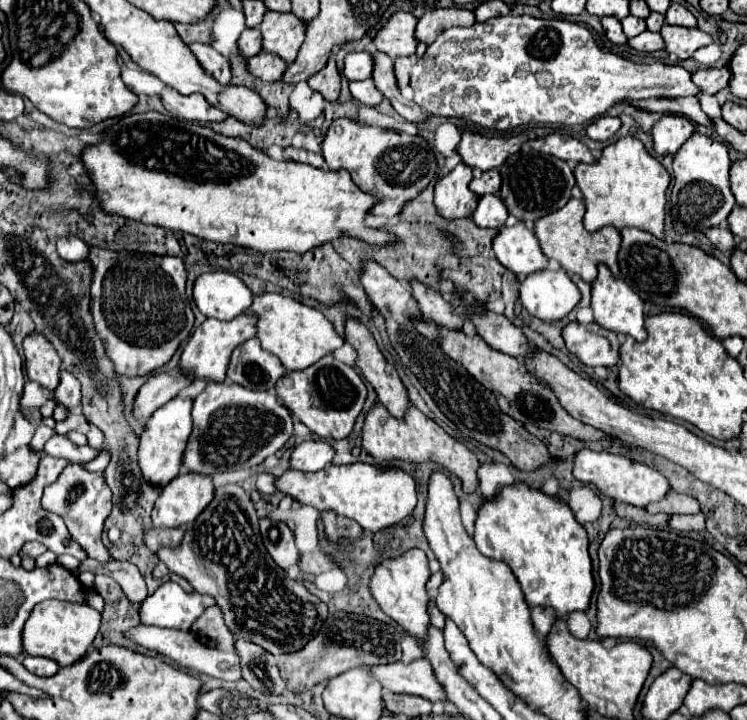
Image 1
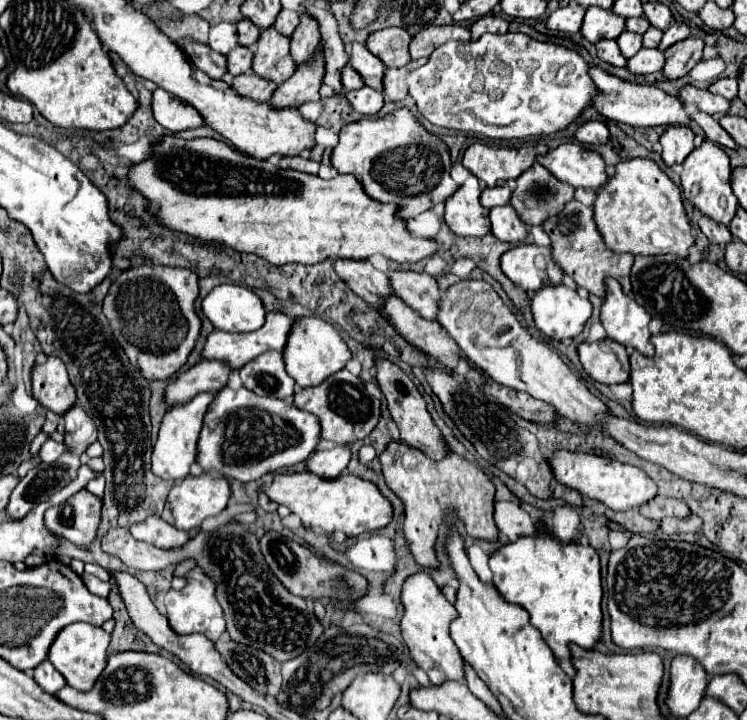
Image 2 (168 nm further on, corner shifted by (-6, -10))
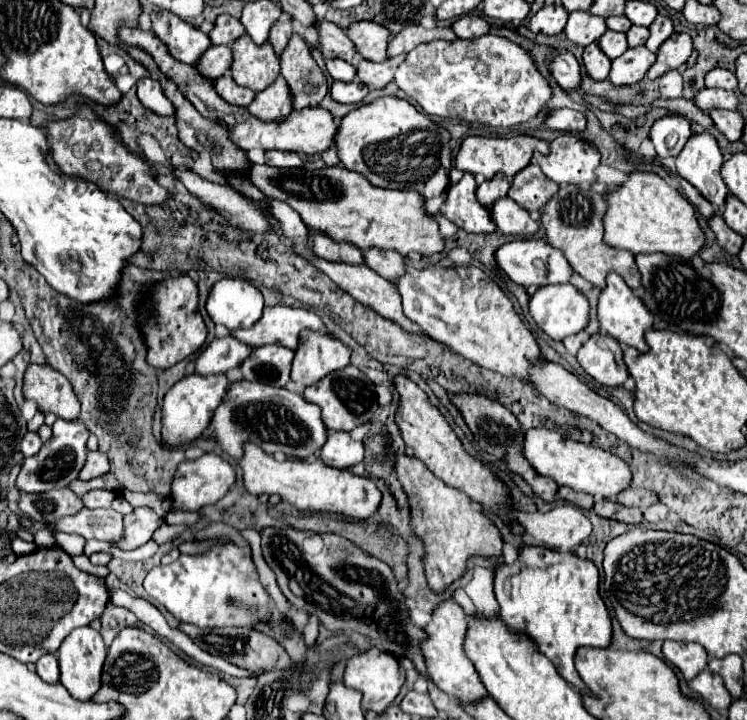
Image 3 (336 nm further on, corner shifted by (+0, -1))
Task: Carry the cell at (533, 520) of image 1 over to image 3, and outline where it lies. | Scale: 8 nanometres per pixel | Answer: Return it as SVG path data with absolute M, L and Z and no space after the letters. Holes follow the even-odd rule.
M523 547L519 551L519 559L513 565L501 565L495 573L495 597L501 605L499 617L503 619L503 623L507 625L507 629L529 637L537 651L543 653L559 671L559 675L573 685L575 689L579 689L585 695L591 695L589 689L583 685L581 677L577 675L577 671L573 669L573 657L575 651L583 645L589 647L609 647L611 645L611 617L607 611L607 605L603 603L601 595L599 595L599 573L597 567L587 561L587 559L579 559L573 553L555 553L543 547Z

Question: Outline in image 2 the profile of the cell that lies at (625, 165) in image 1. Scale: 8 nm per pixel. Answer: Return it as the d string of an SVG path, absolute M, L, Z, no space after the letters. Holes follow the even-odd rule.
M631 158L619 162L615 166L615 176L597 192L593 210L597 230L613 252L643 256L671 253L685 258L687 248L693 244L681 192L653 160Z

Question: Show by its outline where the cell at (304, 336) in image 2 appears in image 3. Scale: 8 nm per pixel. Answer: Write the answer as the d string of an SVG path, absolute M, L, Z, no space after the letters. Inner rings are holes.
M311 337L307 345L295 351L295 361L291 369L291 381L305 387L315 385L327 373L339 371L349 365L349 349L335 337Z

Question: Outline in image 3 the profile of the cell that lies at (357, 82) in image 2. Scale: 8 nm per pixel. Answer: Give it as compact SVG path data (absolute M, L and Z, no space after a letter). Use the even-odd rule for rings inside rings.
M327 59L327 71L335 81L351 81L355 79L355 67L343 59Z

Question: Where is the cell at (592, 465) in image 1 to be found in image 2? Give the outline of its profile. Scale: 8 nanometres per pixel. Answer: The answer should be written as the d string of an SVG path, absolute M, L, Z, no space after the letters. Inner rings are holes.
M559 450L553 454L549 464L555 472L555 478L561 484L565 484L565 486L569 486L569 488L593 498L593 500L603 502L611 510L631 510L631 508L639 510L645 502L651 502L657 496L655 482L641 468L631 466L631 464L623 464L615 458Z

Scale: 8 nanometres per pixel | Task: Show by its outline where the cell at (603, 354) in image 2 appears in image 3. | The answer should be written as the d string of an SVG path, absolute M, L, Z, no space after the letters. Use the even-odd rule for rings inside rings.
M591 335L589 341L579 349L577 359L585 373L589 373L601 385L619 387L629 377L621 347L611 335Z

